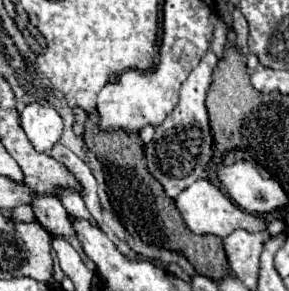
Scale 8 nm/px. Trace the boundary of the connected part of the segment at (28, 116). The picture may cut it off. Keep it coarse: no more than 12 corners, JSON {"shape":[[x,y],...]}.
{"shape":[[30,103],[20,125],[36,151],[48,153],[62,135],[62,117]]}

